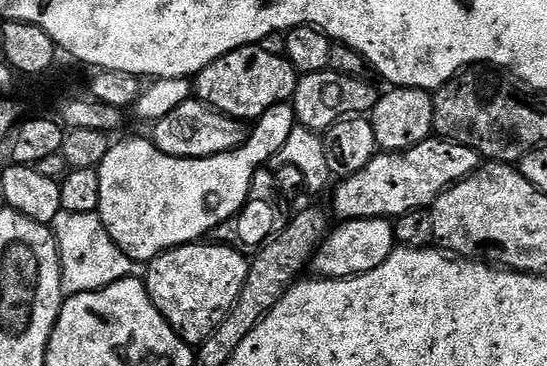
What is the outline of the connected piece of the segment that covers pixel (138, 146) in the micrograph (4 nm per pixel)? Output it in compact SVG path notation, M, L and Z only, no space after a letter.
M282 102L273 108L269 108L269 112L265 112L263 117L254 123L255 131L246 135L242 146L236 150L226 150L223 154L214 154L208 158L178 158L177 156L169 156L165 152L161 152L155 146L154 141L150 137L147 138L127 138L124 142L119 142L110 147L105 156L105 160L97 168L101 176L101 200L99 201L99 209L97 211L99 219L105 224L105 228L109 232L109 236L113 236L113 240L117 244L117 248L121 248L121 252L125 252L125 256L129 256L134 262L142 262L149 264L156 258L158 254L164 254L166 250L176 250L178 246L189 246L198 243L203 238L210 235L225 220L234 218L239 213L239 209L247 202L247 196L251 193L251 181L256 172L268 165L270 158L274 159L276 155L283 149L283 145L289 138L289 134L293 132L297 123L295 120L295 110L290 104Z

